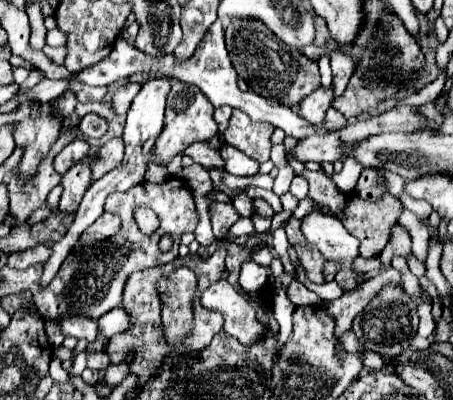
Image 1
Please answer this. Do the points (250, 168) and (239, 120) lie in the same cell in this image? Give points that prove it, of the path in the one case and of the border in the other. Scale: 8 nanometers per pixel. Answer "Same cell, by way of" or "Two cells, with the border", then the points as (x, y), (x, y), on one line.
Two cells, with the border (225, 143), (261, 163)

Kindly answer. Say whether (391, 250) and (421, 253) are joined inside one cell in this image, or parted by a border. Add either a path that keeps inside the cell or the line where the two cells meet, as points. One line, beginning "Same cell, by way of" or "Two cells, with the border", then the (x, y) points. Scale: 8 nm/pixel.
Two cells, with the border (399, 223), (408, 230), (411, 236), (411, 247), (413, 255)

